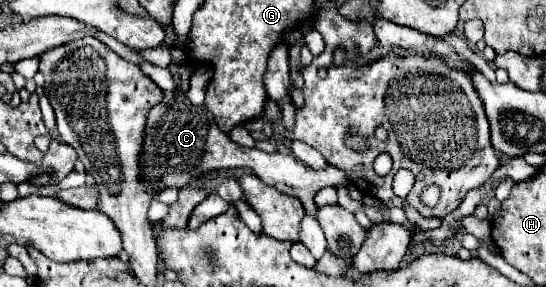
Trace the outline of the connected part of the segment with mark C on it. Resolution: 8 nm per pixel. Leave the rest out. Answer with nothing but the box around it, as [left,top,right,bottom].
[142,100,348,218]

